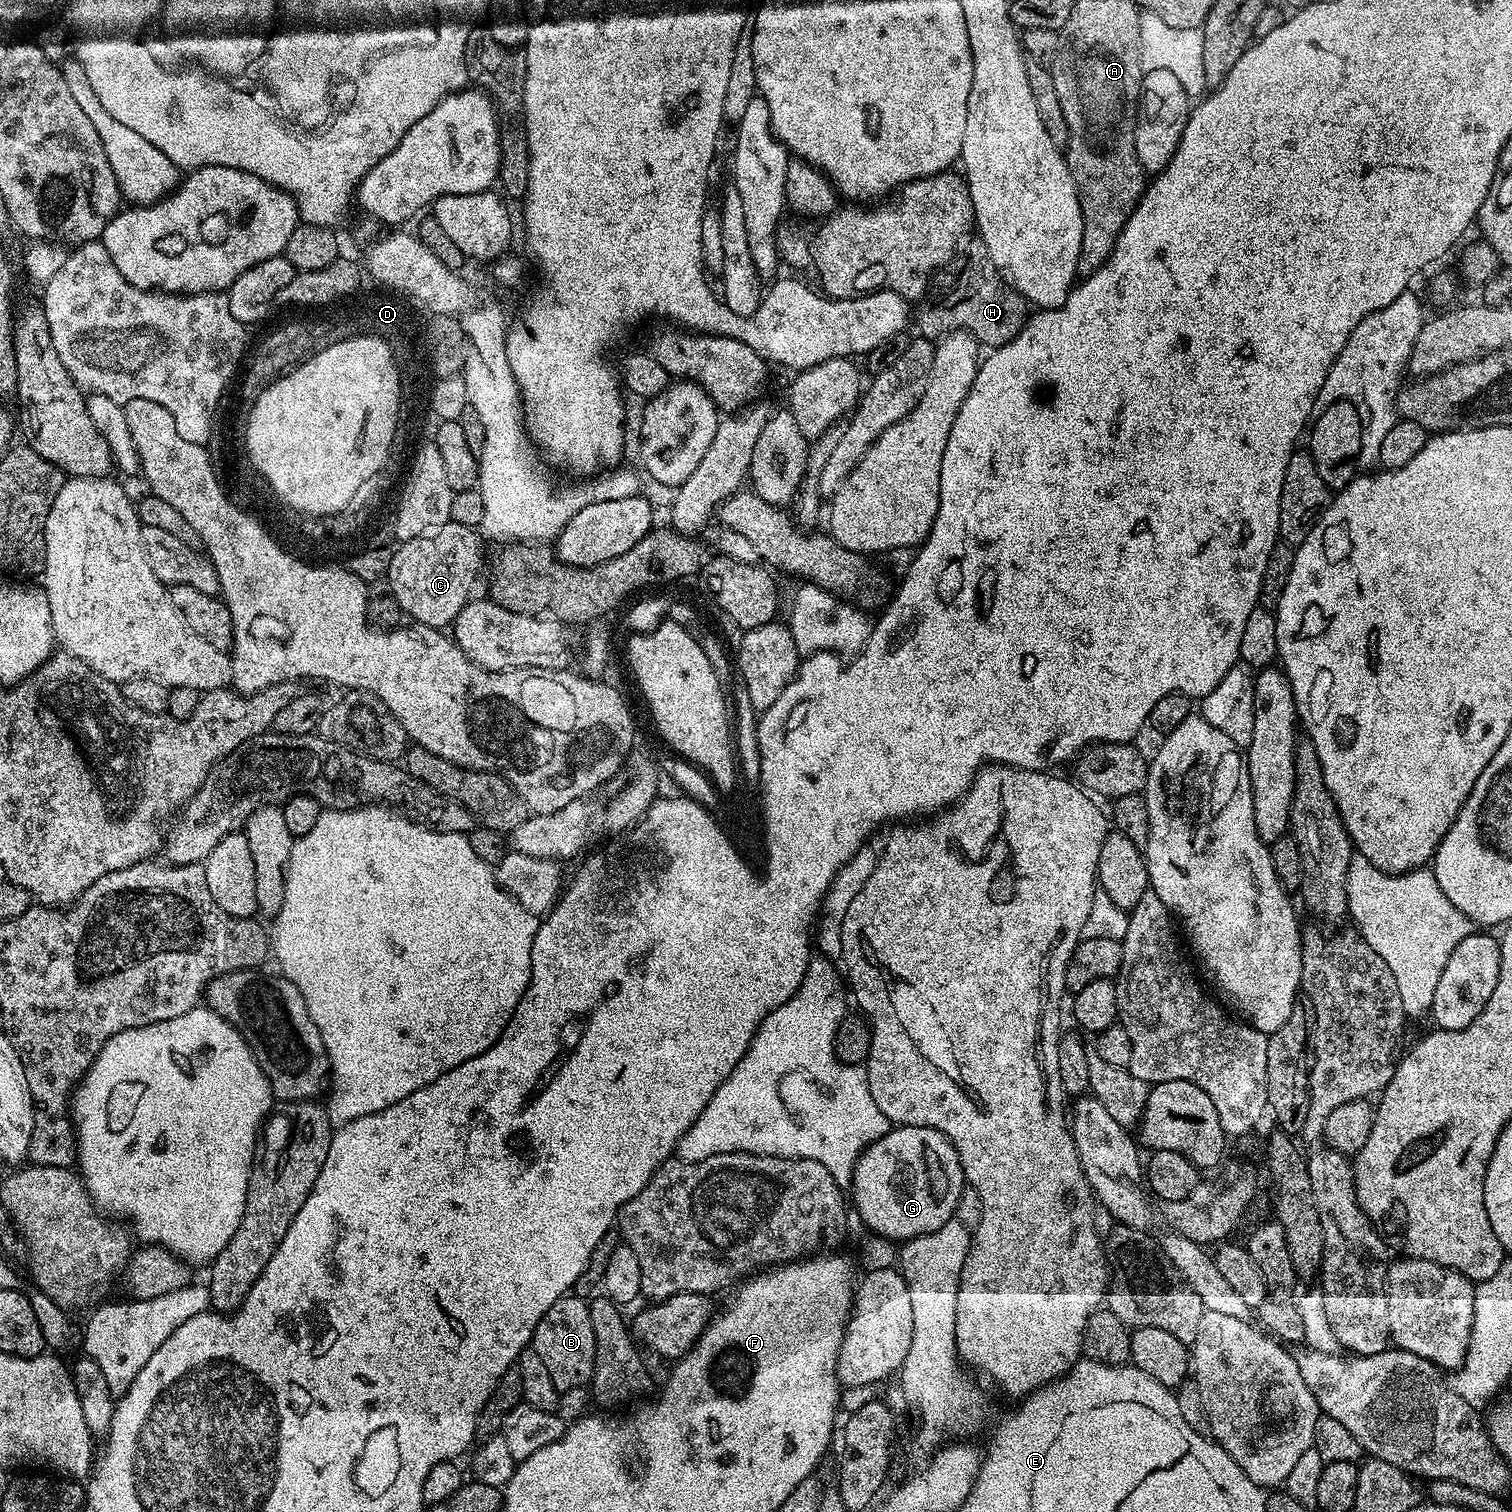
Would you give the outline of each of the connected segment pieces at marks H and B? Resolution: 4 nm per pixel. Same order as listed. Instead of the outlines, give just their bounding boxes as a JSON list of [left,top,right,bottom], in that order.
[[914,243,1030,349],[530,1294,594,1394]]

